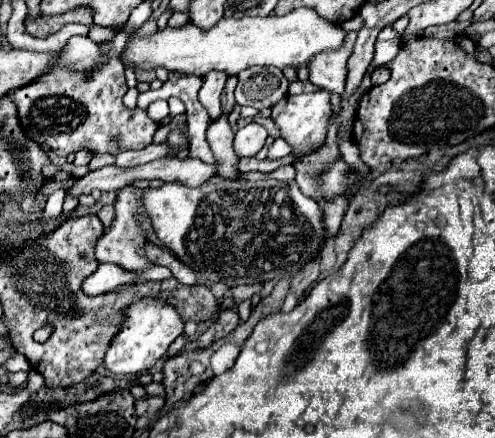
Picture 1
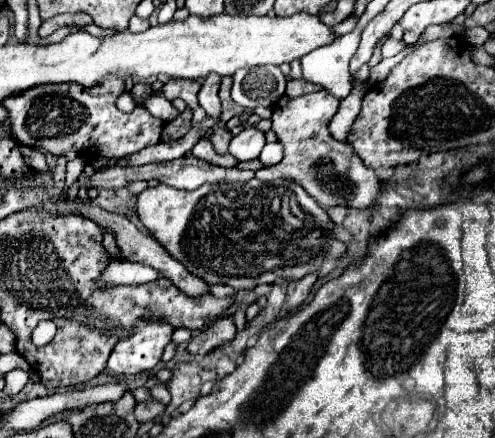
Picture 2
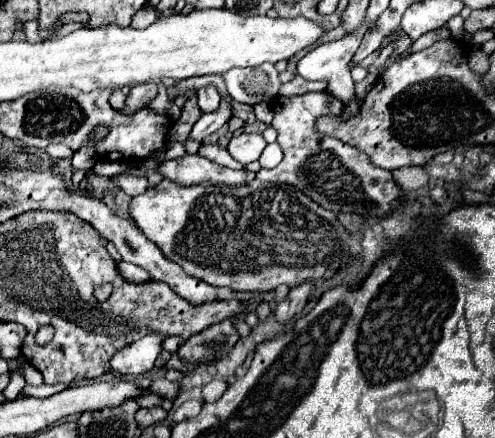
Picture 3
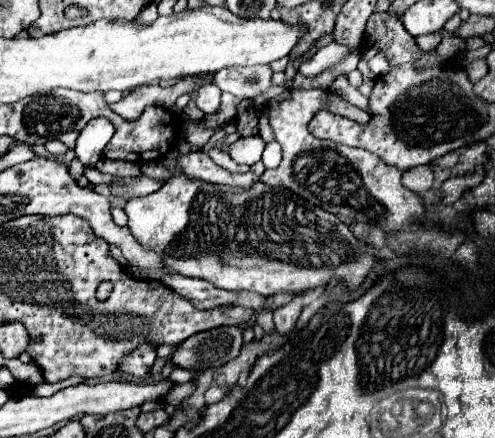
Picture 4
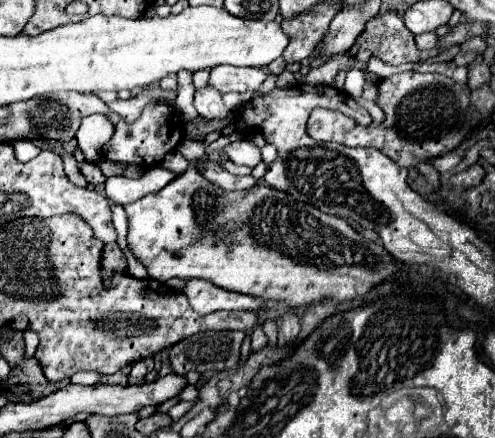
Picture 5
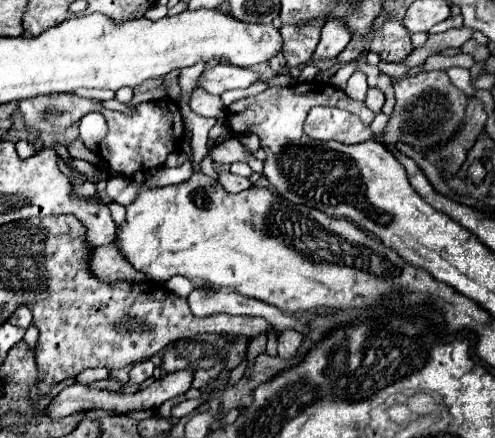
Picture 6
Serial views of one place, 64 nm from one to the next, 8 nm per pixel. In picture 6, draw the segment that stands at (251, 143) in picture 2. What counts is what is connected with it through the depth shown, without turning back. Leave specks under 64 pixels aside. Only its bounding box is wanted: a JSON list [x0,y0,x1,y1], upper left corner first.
[210,138,262,174]

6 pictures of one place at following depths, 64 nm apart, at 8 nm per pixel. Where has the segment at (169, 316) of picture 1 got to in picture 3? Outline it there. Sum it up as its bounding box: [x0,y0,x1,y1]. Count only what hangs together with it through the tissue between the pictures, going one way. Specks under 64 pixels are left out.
[112,334,162,374]

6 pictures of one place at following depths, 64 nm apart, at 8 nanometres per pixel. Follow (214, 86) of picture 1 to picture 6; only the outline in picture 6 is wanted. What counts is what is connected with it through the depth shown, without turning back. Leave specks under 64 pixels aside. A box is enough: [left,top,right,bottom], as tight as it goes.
[190,88,226,118]

